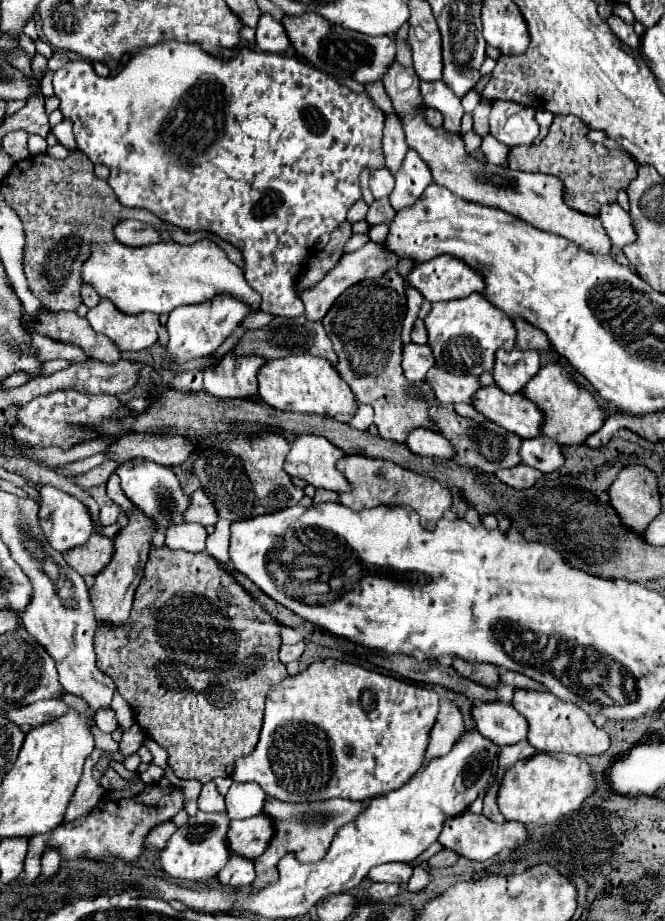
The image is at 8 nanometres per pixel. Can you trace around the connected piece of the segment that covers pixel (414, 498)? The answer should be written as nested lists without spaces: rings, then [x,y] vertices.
[[[349,454],[337,462],[337,470],[347,478],[351,492],[341,492],[339,502],[355,512],[375,506],[411,506],[421,516],[421,526],[433,530],[437,522],[443,518],[445,510],[451,508],[451,492],[445,484],[439,484],[433,478],[425,478],[421,474],[413,474],[397,466],[395,462],[385,462],[379,458],[365,458],[363,454]]]

